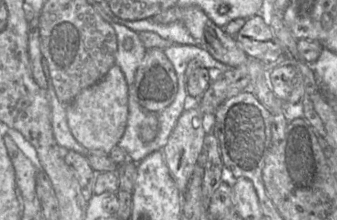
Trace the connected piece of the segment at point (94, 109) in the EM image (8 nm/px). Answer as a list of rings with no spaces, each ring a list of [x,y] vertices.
[[[113,65],[95,85],[83,90],[65,105],[67,121],[74,138],[87,150],[105,153],[116,147],[122,138],[128,119],[128,85],[118,65]]]

